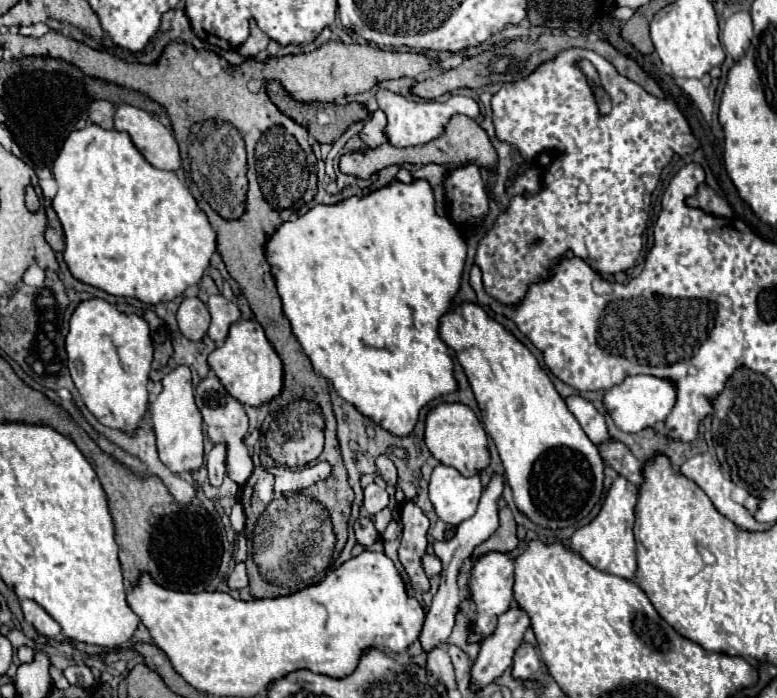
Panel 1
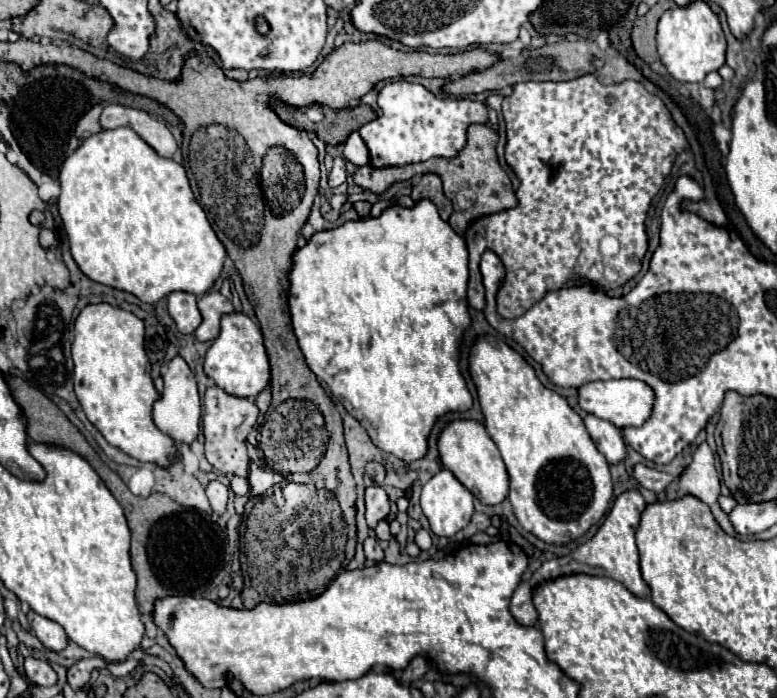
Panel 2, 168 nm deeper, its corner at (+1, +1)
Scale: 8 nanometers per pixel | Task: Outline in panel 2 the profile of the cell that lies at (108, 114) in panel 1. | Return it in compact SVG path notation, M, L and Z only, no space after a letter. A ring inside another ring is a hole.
M94 105L94 107L78 121L78 127L76 127L76 131L74 131L76 139L82 141L82 139L88 139L90 135L96 135L96 133L102 131L102 127L100 127L100 123L98 123L100 113L102 113L102 105Z

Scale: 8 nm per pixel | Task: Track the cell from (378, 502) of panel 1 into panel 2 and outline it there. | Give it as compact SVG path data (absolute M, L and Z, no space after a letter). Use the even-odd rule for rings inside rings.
M380 485L366 487L366 521L368 521L368 527L374 529L378 525L378 521L388 517L388 513L390 513L388 495L386 495L384 487L380 487Z

